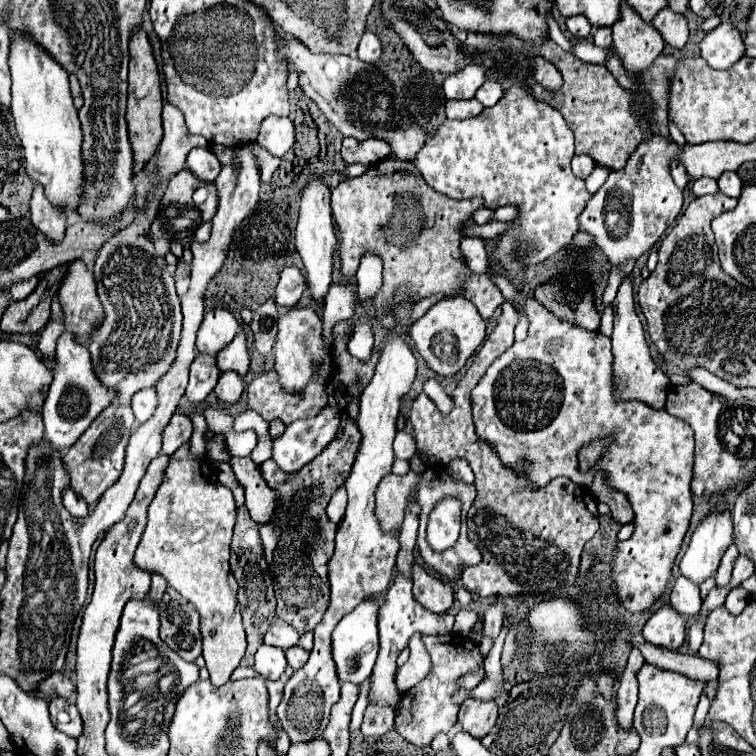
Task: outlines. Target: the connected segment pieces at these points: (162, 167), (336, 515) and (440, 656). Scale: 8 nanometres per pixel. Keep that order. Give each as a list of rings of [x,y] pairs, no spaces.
[[[164,102],[164,110],[162,110],[162,120],[164,120],[164,138],[158,146],[158,158],[156,158],[156,166],[158,166],[158,174],[152,174],[146,178],[146,182],[136,182],[136,190],[138,190],[138,198],[134,202],[134,206],[138,206],[138,212],[142,212],[144,202],[146,202],[146,190],[150,190],[150,186],[154,182],[160,184],[168,184],[168,178],[178,174],[184,168],[186,156],[192,148],[196,146],[208,146],[206,138],[202,136],[194,136],[188,132],[186,124],[184,124],[184,114],[180,108],[176,108],[172,102]]]
[[[340,487],[332,496],[327,505],[326,512],[330,520],[339,524],[344,517],[347,507],[347,493],[344,487]]]
[[[450,632],[442,636],[422,636],[422,642],[432,658],[432,668],[424,680],[402,694],[402,710],[398,710],[394,724],[394,728],[416,746],[428,746],[438,732],[448,732],[456,724],[458,706],[452,704],[456,680],[468,670],[474,670],[480,662],[478,646],[466,636]]]

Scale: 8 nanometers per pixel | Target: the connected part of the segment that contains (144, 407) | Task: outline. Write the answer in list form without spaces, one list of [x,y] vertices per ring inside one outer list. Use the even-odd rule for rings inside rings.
[[[144,388],[138,394],[132,396],[132,410],[136,416],[136,422],[144,424],[152,418],[154,410],[158,406],[158,396],[156,396],[156,388]]]

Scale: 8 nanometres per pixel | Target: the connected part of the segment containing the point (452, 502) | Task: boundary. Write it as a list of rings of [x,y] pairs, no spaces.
[[[444,496],[429,514],[427,541],[436,552],[456,544],[460,534],[460,510],[462,502],[458,498]]]

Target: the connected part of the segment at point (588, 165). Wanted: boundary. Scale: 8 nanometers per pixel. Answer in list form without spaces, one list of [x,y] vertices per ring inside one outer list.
[[[574,156],[572,158],[572,172],[582,180],[586,180],[592,174],[594,166],[596,166],[596,162],[590,156]]]

